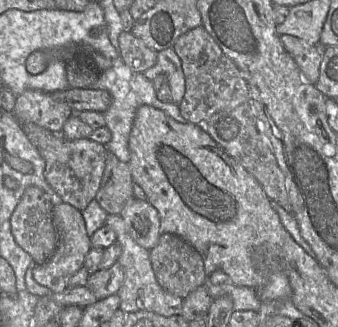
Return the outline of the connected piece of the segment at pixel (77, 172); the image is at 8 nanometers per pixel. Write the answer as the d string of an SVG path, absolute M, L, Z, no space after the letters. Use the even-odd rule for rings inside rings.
M20 122L20 126L45 160L44 176L50 187L64 203L81 212L85 210L100 188L106 165L106 147L90 138L67 140L61 134L32 122Z

